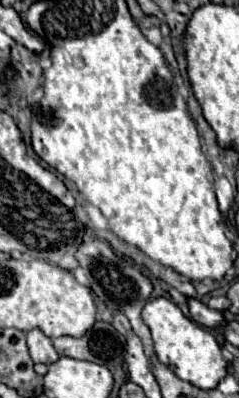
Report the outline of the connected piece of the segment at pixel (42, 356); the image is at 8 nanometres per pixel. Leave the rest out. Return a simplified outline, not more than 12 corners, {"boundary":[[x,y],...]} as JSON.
{"boundary":[[39,329],[27,333],[27,349],[35,363],[59,359],[53,341]]}

